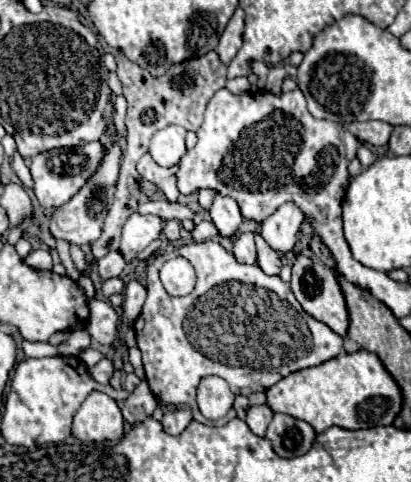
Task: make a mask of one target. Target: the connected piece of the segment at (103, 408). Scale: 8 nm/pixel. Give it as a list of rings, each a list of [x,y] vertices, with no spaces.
[[[92,392],[74,416],[72,434],[82,442],[116,442],[124,434],[118,404],[104,392]]]

